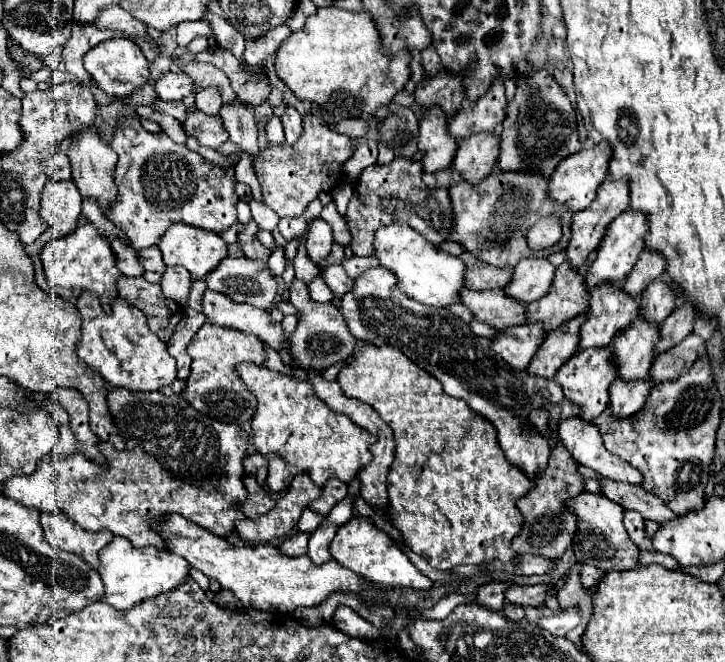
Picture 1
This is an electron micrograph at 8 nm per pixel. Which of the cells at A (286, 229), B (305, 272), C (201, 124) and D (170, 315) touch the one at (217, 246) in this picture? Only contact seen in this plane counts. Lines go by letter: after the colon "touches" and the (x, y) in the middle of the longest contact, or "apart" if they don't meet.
A: apart
B: apart
C: apart
D: apart

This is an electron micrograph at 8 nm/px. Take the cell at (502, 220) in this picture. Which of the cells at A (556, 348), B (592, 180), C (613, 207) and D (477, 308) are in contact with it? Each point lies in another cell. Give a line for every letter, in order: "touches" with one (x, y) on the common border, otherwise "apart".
A: apart
B: touches (556, 201)
C: touches (570, 232)
D: apart

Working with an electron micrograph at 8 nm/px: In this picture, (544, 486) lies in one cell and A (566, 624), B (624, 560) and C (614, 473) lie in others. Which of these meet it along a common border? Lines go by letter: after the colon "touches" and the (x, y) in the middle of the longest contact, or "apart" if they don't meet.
A: apart
B: touches (572, 515)
C: touches (569, 452)

